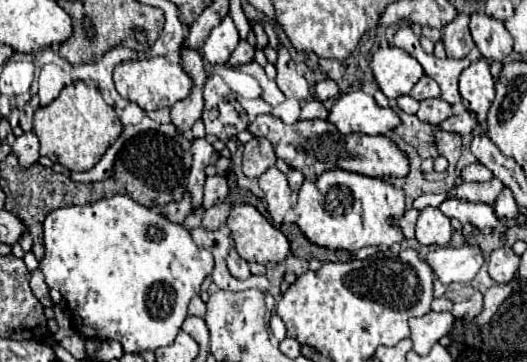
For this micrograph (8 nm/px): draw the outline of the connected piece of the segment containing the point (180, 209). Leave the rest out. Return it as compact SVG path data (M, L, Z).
M184 191L184 197L174 203L174 205L166 205L162 209L162 213L168 219L174 219L174 223L182 223L190 213L192 213L192 199L190 199L190 191Z

